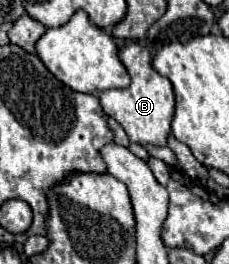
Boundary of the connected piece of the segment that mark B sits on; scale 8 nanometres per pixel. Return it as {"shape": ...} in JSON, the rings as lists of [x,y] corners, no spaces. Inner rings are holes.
{"shape":[[[128,44],[120,50],[120,60],[130,72],[132,84],[124,90],[106,90],[100,94],[102,110],[122,124],[128,138],[136,144],[166,146],[170,136],[170,122],[174,116],[174,90],[168,78],[152,68],[150,52],[140,44]]]}

